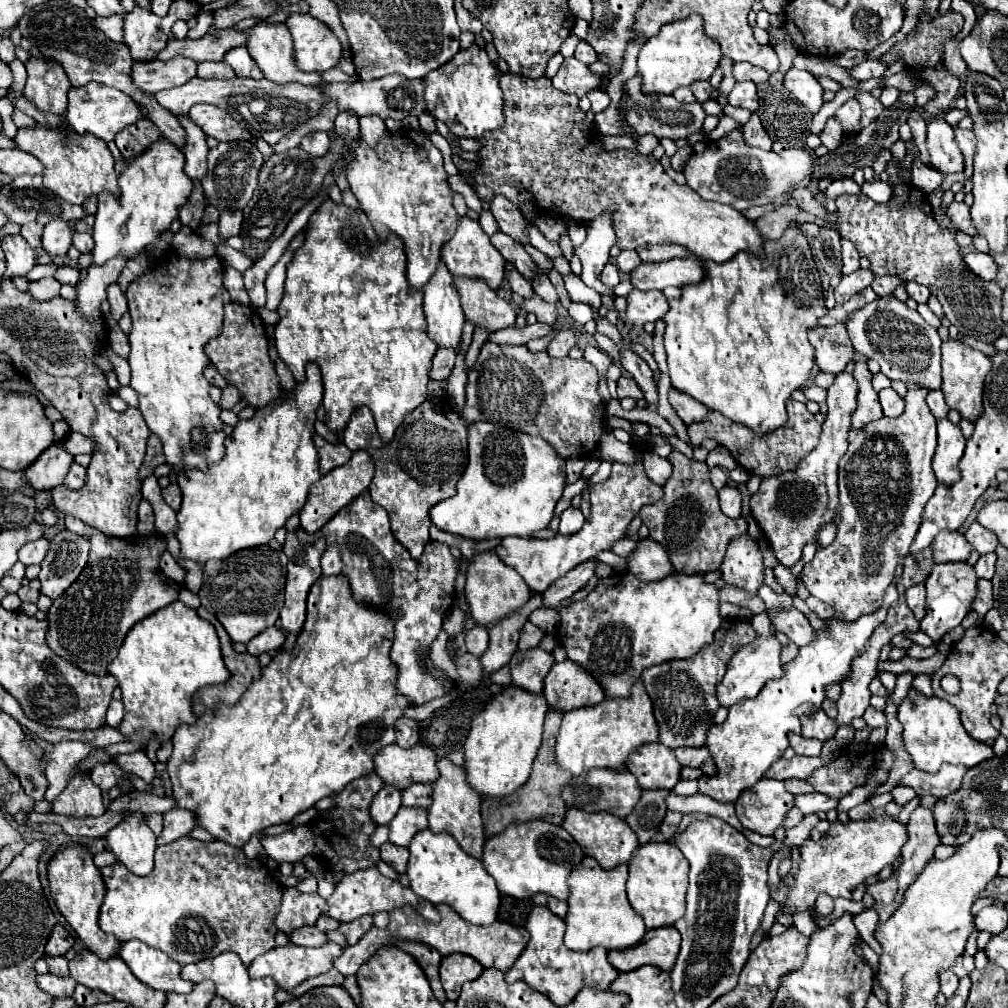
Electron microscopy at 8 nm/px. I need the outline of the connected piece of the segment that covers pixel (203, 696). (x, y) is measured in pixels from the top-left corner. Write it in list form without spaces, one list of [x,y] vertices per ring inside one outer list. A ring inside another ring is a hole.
[[[204,607],[198,609],[198,615],[202,619],[206,619],[208,623],[214,625],[218,637],[220,637],[220,645],[222,645],[222,657],[224,657],[224,663],[230,671],[230,677],[226,683],[222,685],[212,685],[212,687],[202,687],[194,693],[194,715],[200,717],[200,709],[198,709],[198,703],[202,703],[206,709],[214,709],[218,707],[220,703],[226,703],[226,705],[234,705],[238,701],[238,697],[250,687],[250,683],[254,679],[260,677],[262,673],[262,667],[258,665],[258,659],[252,657],[250,653],[236,653],[230,645],[230,637],[228,633],[224,631],[224,627],[220,625],[220,621],[208,613]]]

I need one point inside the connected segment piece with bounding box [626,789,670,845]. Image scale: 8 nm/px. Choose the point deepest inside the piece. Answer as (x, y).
(644, 820)

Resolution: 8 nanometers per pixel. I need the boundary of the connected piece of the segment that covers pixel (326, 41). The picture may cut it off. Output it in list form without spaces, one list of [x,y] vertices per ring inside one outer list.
[[[290,15],[286,25],[294,37],[296,63],[302,71],[328,71],[338,65],[342,45],[338,37],[312,15]]]

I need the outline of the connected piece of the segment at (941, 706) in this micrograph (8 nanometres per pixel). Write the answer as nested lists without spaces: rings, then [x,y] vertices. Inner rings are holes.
[[[910,689],[908,695],[898,705],[898,721],[904,727],[904,745],[906,751],[912,755],[912,761],[918,769],[934,773],[942,763],[952,765],[966,765],[974,767],[990,757],[994,757],[994,751],[990,745],[974,741],[960,723],[960,713],[954,705],[946,703],[938,697],[926,697],[916,689]]]

